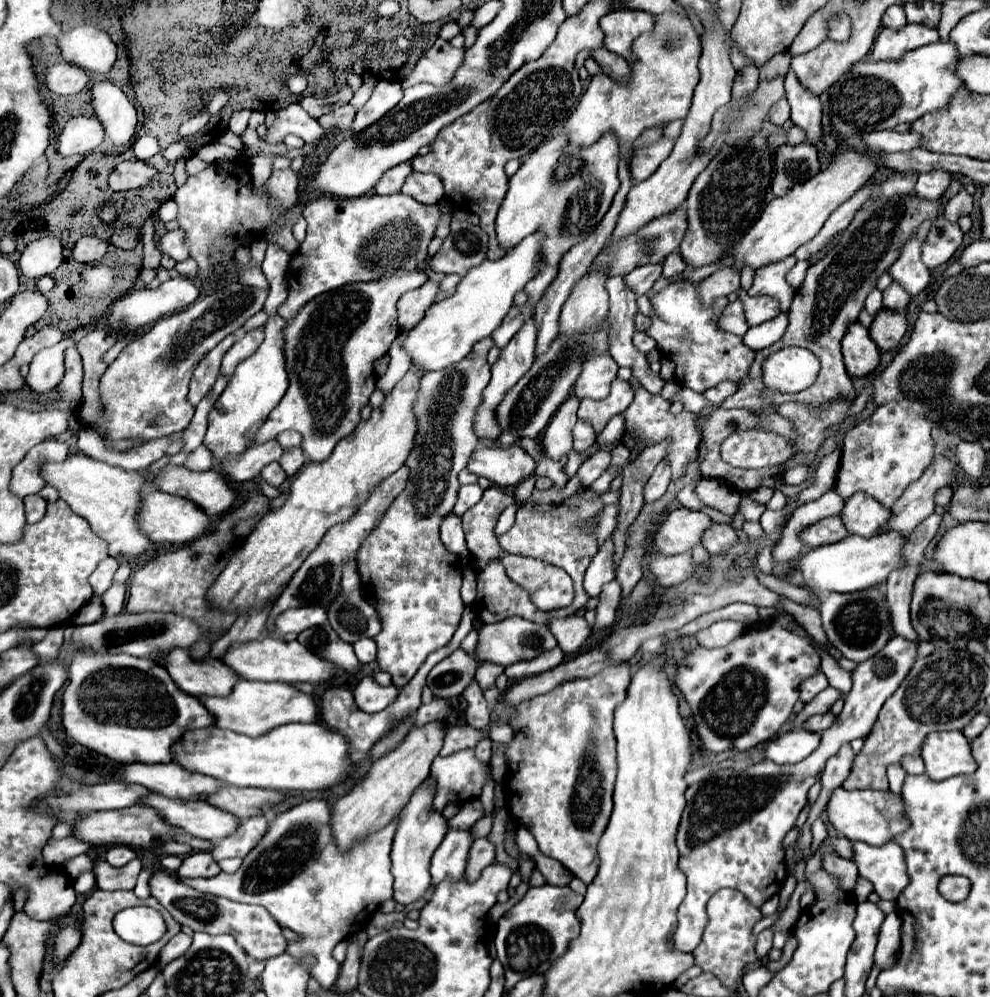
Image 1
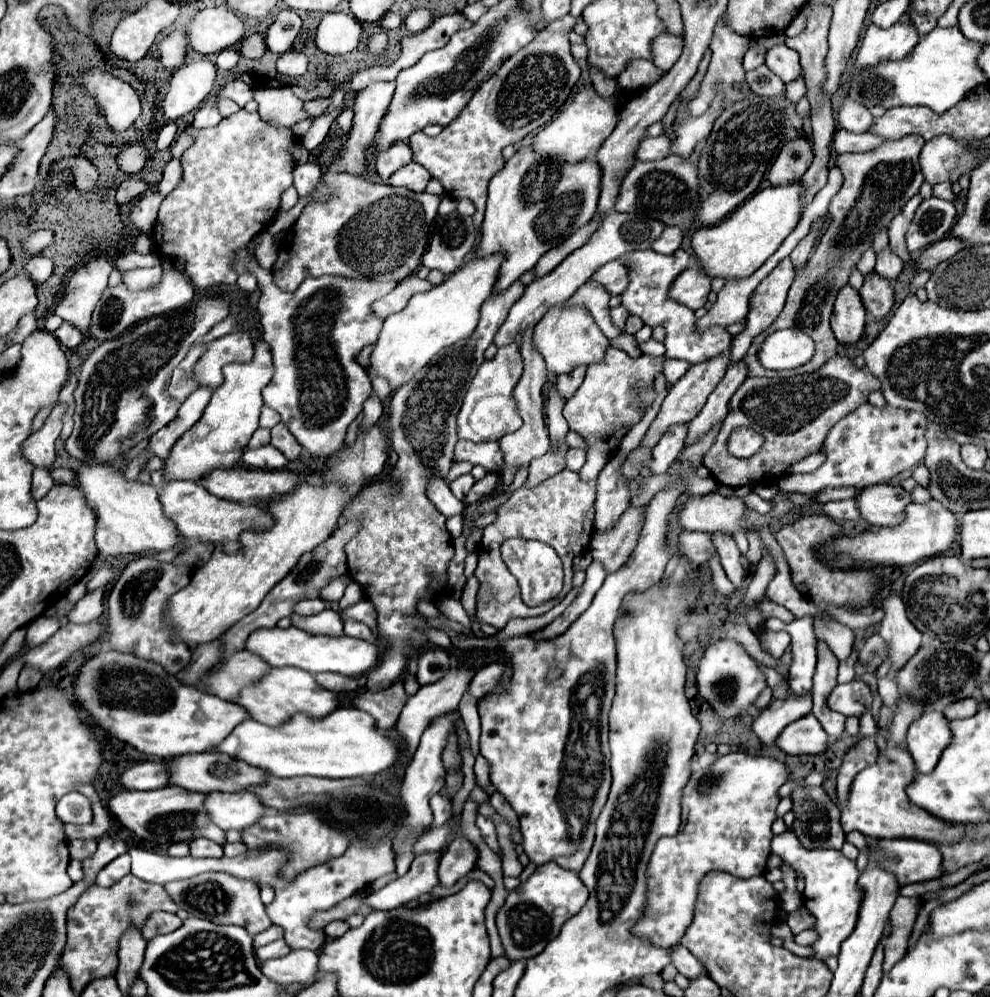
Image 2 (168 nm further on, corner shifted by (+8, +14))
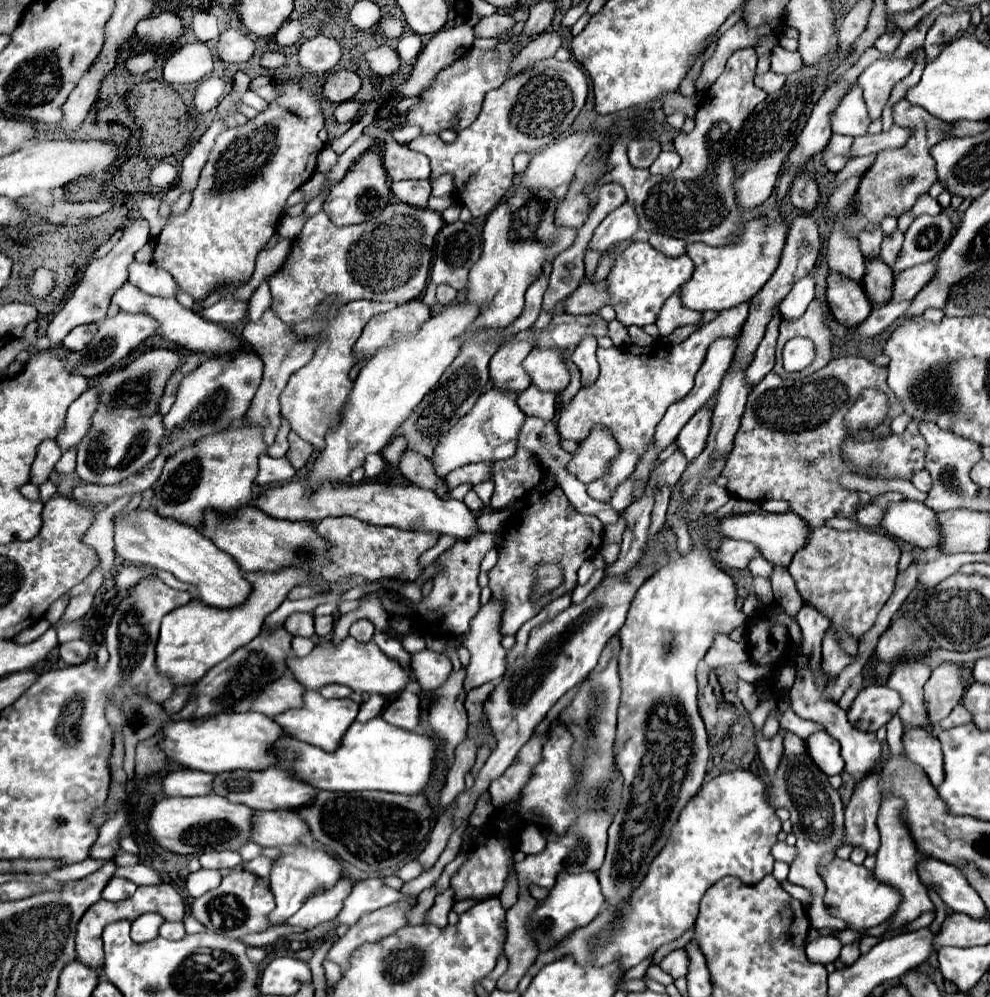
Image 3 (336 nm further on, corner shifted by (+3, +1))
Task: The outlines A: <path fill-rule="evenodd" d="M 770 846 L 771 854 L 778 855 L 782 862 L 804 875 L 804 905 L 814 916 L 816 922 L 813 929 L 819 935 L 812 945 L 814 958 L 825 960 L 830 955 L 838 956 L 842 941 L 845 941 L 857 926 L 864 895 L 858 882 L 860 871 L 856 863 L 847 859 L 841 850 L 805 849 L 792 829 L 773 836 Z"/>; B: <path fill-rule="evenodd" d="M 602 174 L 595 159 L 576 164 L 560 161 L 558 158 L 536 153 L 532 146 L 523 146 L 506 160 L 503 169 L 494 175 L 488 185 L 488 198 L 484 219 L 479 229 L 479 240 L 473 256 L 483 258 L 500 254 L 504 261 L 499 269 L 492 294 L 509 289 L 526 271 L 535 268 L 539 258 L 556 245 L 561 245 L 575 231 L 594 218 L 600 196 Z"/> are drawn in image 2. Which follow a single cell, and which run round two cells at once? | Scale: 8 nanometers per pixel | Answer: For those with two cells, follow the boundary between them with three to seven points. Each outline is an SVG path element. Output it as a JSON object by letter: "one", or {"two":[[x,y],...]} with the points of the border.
{"A":"one","B":"one"}

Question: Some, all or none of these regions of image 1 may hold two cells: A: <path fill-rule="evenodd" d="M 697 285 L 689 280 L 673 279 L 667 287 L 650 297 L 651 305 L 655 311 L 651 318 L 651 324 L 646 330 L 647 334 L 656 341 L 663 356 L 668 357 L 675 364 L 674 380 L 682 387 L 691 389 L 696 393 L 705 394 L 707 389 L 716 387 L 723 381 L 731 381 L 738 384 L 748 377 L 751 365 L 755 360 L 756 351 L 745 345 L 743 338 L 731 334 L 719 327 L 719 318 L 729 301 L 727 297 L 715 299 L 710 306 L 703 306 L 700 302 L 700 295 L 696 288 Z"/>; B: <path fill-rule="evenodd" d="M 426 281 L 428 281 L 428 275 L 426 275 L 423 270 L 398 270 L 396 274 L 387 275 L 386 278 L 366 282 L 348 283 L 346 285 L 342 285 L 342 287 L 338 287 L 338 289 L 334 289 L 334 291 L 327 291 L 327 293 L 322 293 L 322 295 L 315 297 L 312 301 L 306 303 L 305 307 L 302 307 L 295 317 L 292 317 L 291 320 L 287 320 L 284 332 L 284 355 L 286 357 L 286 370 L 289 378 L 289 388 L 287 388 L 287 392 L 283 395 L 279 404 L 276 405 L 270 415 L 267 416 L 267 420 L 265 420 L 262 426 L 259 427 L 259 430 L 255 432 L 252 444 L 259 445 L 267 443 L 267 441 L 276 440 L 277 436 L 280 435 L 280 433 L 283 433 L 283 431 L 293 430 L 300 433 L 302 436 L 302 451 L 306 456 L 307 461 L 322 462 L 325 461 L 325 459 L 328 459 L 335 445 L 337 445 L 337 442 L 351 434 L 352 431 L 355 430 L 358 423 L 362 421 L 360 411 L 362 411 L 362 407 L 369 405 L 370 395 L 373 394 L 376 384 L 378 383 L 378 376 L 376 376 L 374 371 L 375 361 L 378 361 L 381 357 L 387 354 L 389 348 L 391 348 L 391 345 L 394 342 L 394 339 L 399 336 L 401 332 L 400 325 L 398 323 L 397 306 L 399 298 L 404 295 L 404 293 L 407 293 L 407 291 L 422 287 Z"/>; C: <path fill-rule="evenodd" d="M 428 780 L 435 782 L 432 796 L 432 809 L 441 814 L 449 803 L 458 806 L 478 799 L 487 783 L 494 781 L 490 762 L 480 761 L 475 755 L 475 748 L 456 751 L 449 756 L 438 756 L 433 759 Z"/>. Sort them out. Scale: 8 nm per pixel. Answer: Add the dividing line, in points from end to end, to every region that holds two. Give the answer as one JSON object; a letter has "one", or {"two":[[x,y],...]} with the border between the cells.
{"A":"one","B":"one","C":"one"}

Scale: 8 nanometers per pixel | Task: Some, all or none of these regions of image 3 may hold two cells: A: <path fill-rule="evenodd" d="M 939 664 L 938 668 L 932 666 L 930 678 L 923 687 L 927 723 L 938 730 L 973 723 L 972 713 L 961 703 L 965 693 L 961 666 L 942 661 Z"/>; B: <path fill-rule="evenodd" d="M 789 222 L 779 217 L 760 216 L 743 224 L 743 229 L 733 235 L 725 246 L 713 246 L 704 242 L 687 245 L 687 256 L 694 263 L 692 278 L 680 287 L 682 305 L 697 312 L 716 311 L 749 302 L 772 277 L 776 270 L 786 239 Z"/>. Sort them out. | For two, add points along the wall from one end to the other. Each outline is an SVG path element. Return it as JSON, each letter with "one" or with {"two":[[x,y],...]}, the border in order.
{"A":{"two":[[961,703],[948,714],[937,727]]},"B":"one"}

